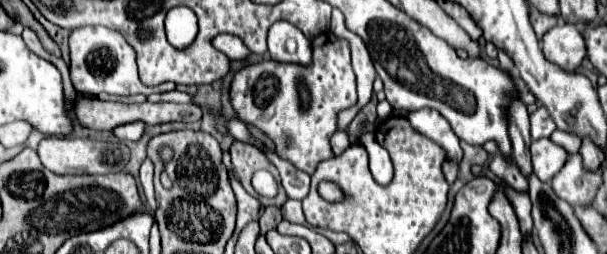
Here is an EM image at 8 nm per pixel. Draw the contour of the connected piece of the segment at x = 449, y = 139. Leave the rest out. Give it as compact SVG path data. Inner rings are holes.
M421 109L421 111L409 113L407 121L411 123L411 127L415 131L419 131L425 137L429 137L437 145L441 145L443 151L445 151L447 161L453 161L453 163L461 161L463 151L459 147L459 139L451 131L449 123L441 115L437 115L437 111L433 111L433 109Z

